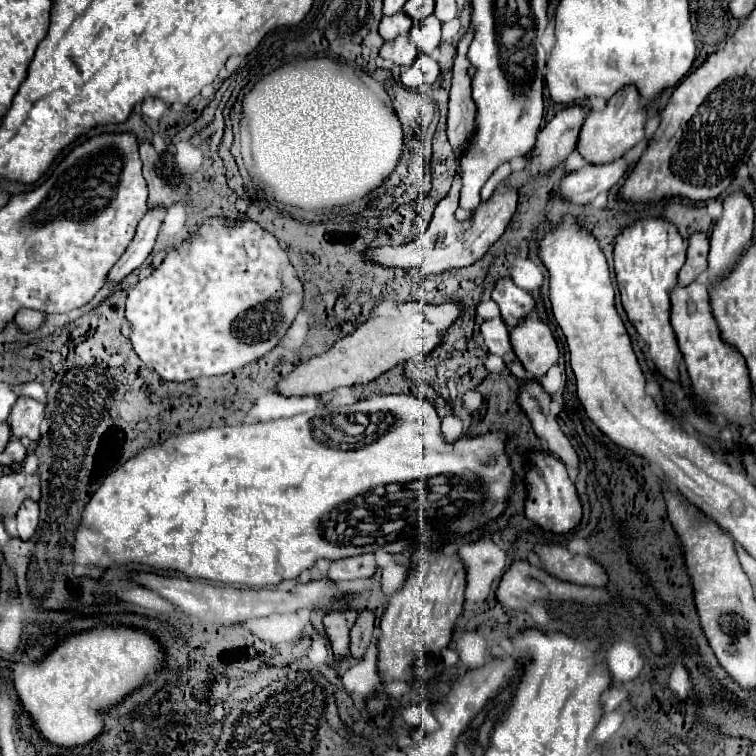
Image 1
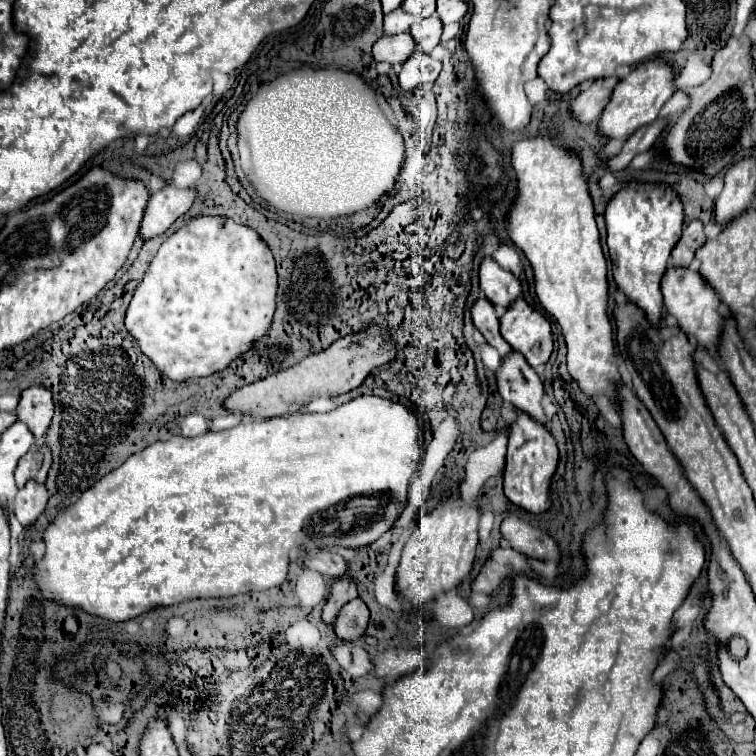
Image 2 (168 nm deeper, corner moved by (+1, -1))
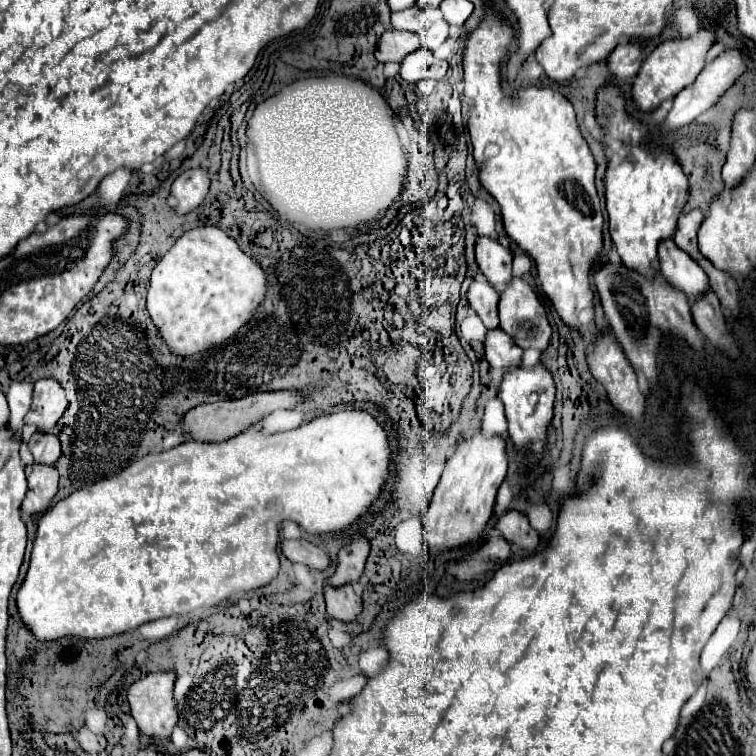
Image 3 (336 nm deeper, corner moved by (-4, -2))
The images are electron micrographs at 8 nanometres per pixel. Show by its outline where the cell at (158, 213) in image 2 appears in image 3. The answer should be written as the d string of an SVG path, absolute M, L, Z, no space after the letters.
M192 168L180 174L172 184L172 196L178 200L176 212L194 210L208 194L208 186L210 186L210 178L206 168Z

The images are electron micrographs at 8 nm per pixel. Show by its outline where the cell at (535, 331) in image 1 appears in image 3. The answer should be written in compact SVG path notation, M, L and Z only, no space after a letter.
M512 278L500 296L498 310L500 310L500 328L506 330L514 338L514 342L518 342L520 348L546 350L546 346L550 344L552 328L546 320L546 310L540 304L536 292L530 288L530 284L526 284L522 278Z

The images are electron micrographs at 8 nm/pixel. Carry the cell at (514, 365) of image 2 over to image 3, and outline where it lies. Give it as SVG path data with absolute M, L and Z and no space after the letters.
M500 328L486 332L484 350L486 360L492 364L494 370L506 370L522 362L522 348Z

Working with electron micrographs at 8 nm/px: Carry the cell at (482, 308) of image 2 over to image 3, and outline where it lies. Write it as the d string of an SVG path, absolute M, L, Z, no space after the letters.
M476 272L468 288L468 302L472 310L476 310L484 326L490 330L498 326L498 300L500 300L500 294L494 290L494 286L480 272Z

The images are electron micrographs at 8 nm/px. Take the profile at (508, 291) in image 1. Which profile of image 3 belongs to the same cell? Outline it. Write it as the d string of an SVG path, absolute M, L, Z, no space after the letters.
M476 238L476 262L488 282L502 290L512 278L512 252L494 238Z

